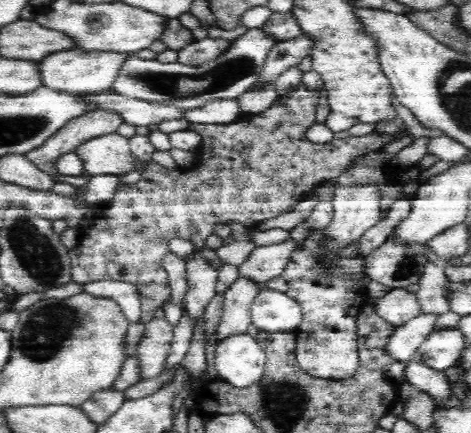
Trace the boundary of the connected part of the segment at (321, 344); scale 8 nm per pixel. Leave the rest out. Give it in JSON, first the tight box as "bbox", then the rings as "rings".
{"bbox":[265,226,370,381],"rings":[[[326,226],[308,230],[300,245],[294,249],[288,265],[277,277],[269,278],[265,282],[265,287],[272,289],[272,291],[285,293],[301,305],[303,318],[296,328],[297,344],[295,349],[299,366],[314,377],[340,381],[351,378],[360,365],[358,317],[360,310],[368,305],[365,301],[370,295],[366,283],[370,281],[370,276],[366,273],[367,259],[365,253],[358,246],[360,240],[342,244],[339,247],[340,251],[336,251],[332,257],[327,255],[326,243],[328,243]]]}

